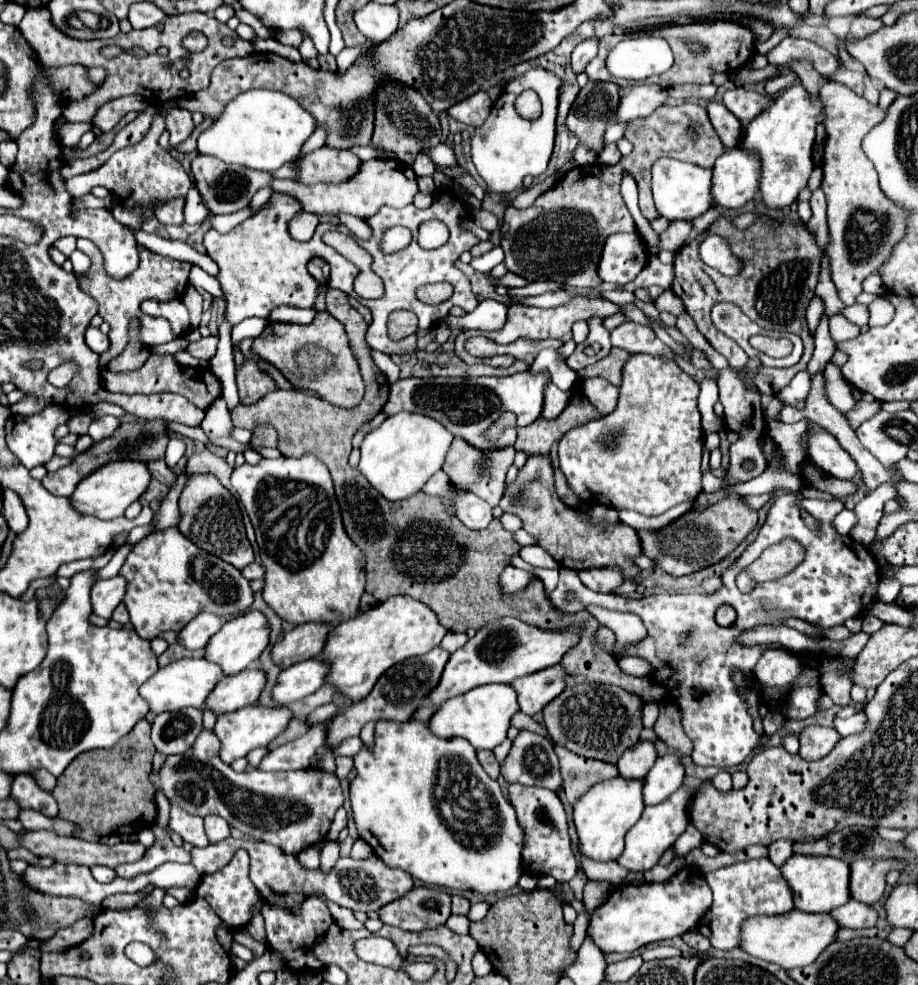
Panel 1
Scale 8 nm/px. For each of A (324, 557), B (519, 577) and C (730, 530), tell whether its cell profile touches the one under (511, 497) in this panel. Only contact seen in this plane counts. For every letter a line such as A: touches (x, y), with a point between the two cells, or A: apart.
A: apart
B: apart
C: touches (639, 542)

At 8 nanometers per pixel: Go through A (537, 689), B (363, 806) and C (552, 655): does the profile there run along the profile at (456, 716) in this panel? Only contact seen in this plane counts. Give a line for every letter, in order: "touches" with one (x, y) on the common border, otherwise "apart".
A: touches (517, 695)
B: touches (452, 737)
C: touches (471, 689)

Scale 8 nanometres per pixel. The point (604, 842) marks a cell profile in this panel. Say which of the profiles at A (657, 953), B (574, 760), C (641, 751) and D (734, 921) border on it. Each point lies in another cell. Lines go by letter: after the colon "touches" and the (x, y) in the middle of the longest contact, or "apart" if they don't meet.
A: apart
B: touches (594, 785)
C: touches (630, 778)
D: apart

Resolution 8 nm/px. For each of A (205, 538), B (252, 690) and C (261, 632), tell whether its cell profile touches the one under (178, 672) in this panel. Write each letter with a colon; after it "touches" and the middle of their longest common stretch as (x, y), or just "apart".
A: apart
B: touches (211, 691)
C: touches (215, 663)

